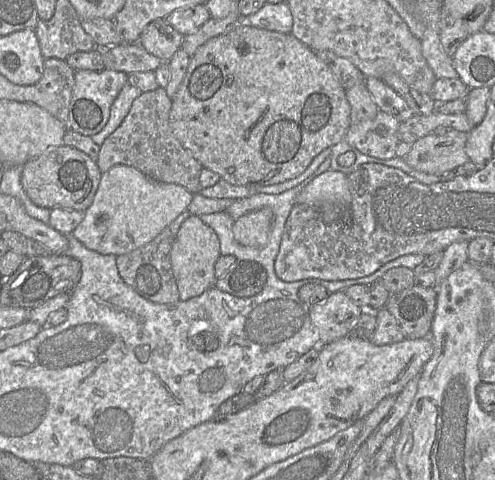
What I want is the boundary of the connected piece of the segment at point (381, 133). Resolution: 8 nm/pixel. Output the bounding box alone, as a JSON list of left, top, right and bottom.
[344,109,400,160]

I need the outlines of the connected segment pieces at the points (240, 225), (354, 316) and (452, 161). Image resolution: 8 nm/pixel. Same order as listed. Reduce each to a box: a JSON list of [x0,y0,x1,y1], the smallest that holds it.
[[234,207,273,247],[310,290,363,346],[403,129,468,175]]

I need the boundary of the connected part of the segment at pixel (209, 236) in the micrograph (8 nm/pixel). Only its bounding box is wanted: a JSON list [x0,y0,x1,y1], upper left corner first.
[170,214,220,299]

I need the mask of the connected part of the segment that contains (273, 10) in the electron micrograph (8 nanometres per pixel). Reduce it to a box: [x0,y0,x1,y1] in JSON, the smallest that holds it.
[242,1,293,33]

